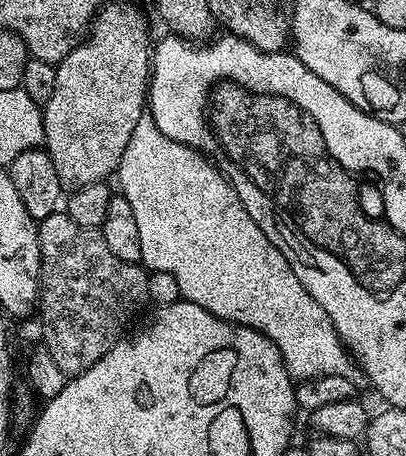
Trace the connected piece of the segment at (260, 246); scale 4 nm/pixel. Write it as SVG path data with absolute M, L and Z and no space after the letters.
M145 112L142 114L140 121L136 122L136 127L132 130L132 137L129 138L128 146L125 147L124 154L121 156L116 173L117 180L120 184L119 193L127 198L128 202L131 203L132 210L135 211L136 226L140 229L141 263L150 272L172 274L172 278L176 278L177 284L180 285L180 294L183 300L192 302L196 306L204 306L204 310L208 310L208 314L216 314L216 318L224 318L230 324L243 324L267 336L280 350L280 354L286 363L286 369L295 381L315 380L328 374L340 374L349 377L355 375L355 361L350 353L346 351L342 339L336 334L336 330L332 326L332 318L328 318L328 314L324 314L324 306L320 306L320 302L316 302L316 298L312 298L312 294L308 294L308 290L304 290L300 278L296 278L292 266L288 266L288 258L284 258L284 254L280 254L280 250L276 250L276 246L272 246L272 242L268 242L264 230L260 230L260 226L256 226L256 222L252 222L252 218L244 210L244 206L230 181L207 157L195 152L193 148L186 144L178 143L174 139L161 134L155 120L151 118L148 112Z

